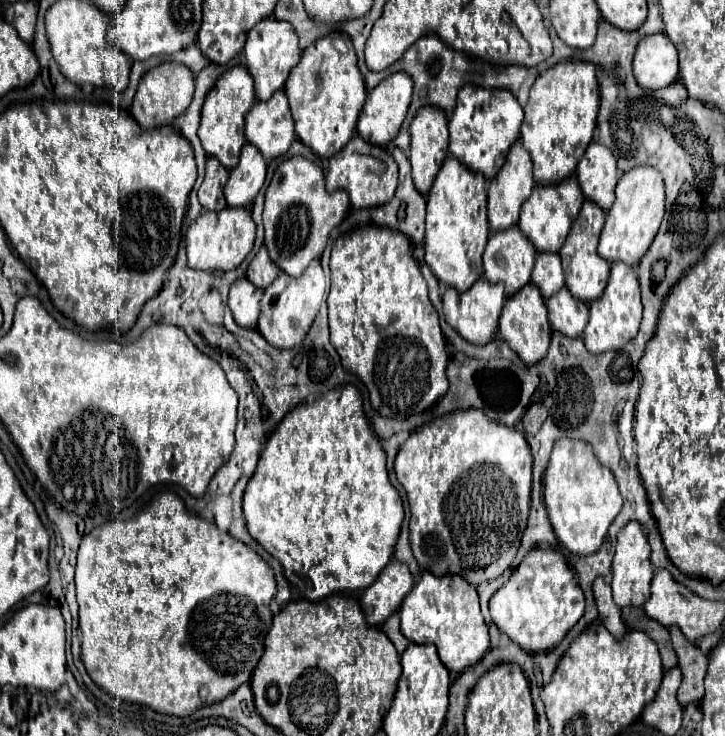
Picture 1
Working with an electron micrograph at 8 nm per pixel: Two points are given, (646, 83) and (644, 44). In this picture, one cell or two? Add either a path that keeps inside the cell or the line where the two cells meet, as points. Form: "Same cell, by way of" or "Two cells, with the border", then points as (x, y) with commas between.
Same cell, by way of (646, 64)

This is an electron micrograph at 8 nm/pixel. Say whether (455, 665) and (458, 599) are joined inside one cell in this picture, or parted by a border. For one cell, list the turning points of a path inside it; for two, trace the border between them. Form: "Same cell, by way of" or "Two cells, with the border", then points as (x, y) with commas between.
Same cell, by way of (457, 664), (466, 653)

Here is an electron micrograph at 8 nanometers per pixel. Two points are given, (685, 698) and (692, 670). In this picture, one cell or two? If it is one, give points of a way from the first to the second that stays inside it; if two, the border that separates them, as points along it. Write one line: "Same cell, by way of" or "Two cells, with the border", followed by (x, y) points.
Same cell, by way of (689, 684)

